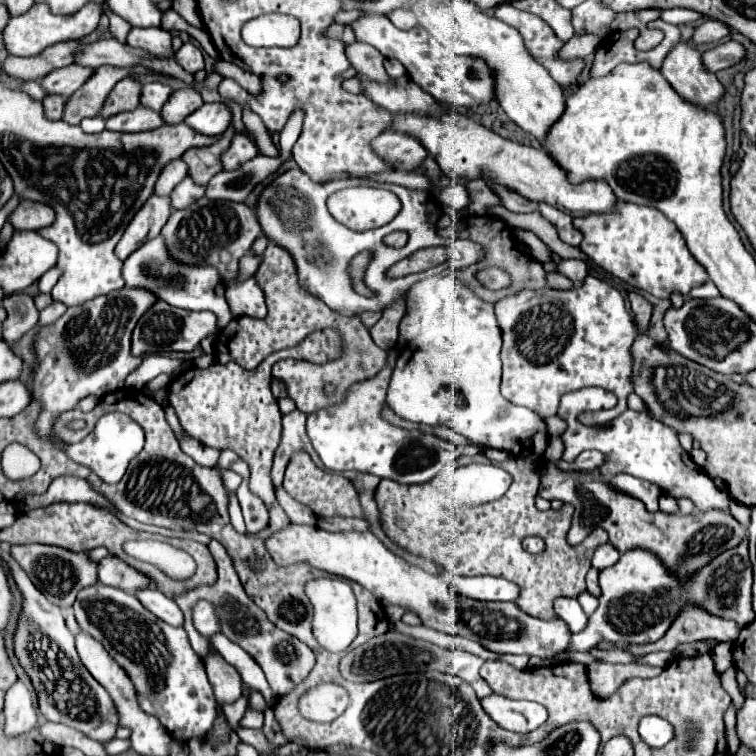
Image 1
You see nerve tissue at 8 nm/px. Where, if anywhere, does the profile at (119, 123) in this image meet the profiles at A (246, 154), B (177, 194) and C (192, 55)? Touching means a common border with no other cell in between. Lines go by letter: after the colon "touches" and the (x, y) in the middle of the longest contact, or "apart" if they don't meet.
A: apart
B: apart
C: apart

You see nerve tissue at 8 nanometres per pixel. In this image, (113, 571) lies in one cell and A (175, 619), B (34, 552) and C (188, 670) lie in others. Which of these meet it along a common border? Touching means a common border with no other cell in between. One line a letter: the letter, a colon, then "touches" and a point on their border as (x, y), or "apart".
A: touches (141, 588)
B: touches (97, 572)
C: touches (116, 587)

